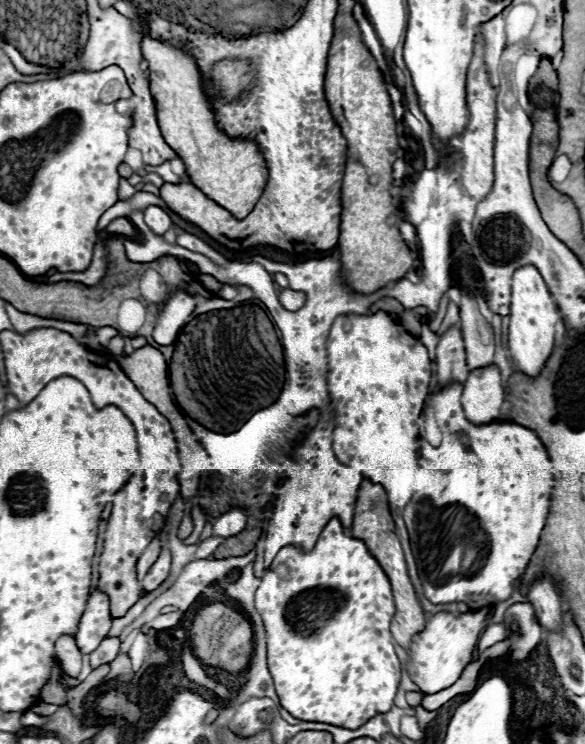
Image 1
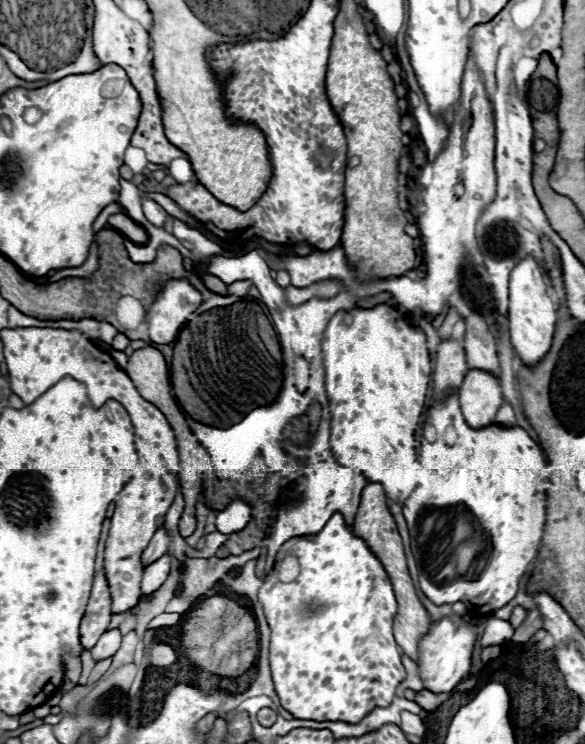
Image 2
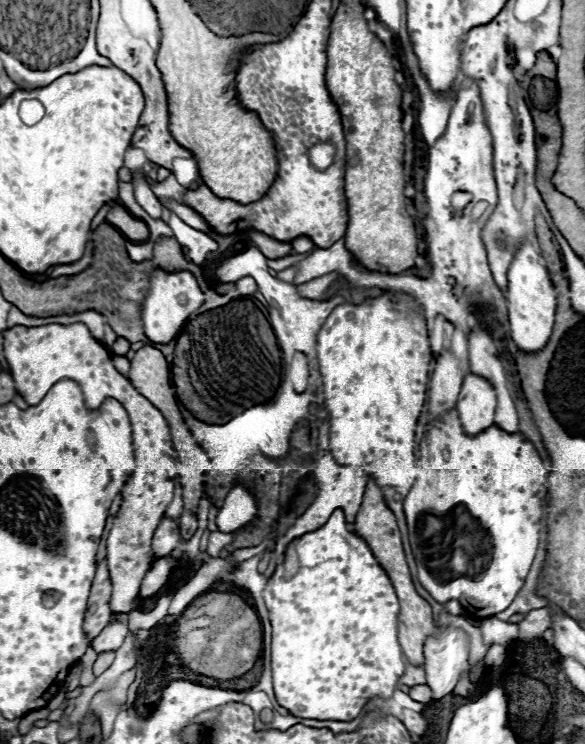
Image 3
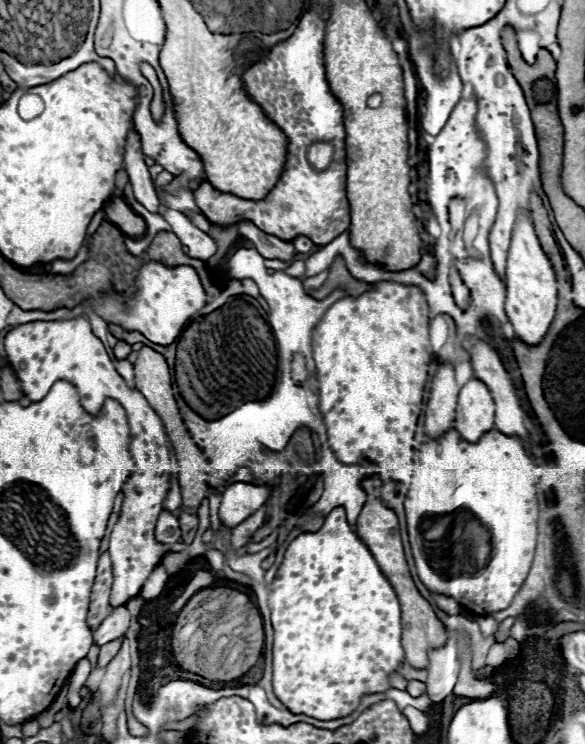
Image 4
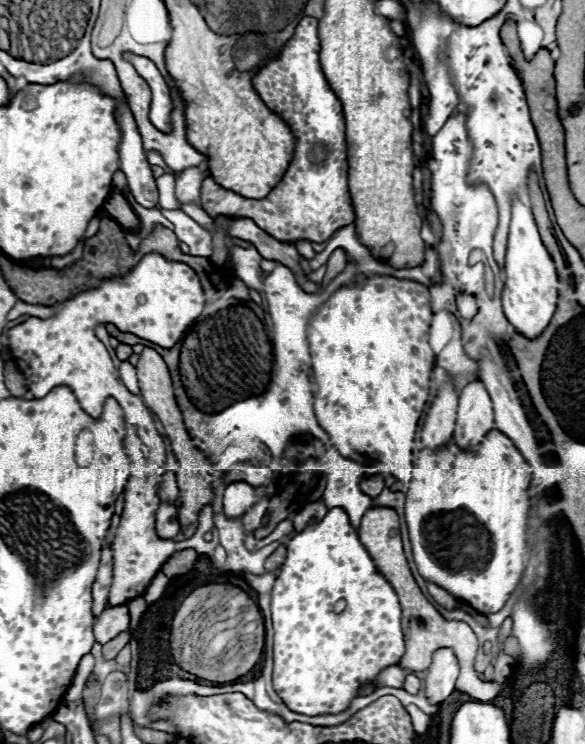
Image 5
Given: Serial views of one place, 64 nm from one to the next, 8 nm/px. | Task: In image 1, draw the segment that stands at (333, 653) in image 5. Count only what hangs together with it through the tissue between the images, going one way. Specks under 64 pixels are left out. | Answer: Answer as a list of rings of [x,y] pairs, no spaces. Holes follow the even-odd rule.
[[[338,518],[326,524],[312,550],[306,552],[298,546],[284,546],[278,552],[256,590],[256,608],[268,634],[268,666],[276,694],[282,708],[294,718],[358,728],[372,716],[392,708],[396,688],[402,680],[402,666],[390,634],[390,620],[396,612],[390,580],[366,544],[350,536]],[[282,562],[290,566],[290,580],[282,580],[274,572]]]

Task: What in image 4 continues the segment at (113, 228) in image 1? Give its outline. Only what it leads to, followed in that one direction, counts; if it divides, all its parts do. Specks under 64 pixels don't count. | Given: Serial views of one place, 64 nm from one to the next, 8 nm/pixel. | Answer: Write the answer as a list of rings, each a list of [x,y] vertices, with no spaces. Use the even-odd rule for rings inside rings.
[[[114,196],[104,206],[104,212],[106,212],[106,218],[112,218],[112,222],[116,222],[116,226],[120,226],[120,230],[124,230],[128,236],[142,236],[146,230],[146,224],[138,220],[138,216],[120,196]]]

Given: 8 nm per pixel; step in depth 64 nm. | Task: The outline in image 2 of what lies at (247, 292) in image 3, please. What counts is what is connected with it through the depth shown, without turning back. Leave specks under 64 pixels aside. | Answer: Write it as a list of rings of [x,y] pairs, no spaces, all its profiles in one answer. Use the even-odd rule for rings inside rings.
[[[250,280],[237,281],[228,285],[228,294],[233,294],[239,297],[244,297],[247,291],[252,287],[252,282]]]

